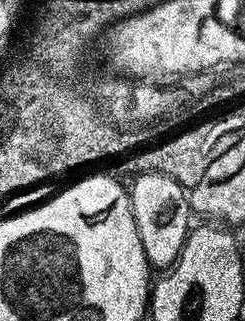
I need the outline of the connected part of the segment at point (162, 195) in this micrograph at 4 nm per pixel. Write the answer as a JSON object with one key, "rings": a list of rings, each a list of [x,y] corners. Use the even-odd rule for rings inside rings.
{"rings":[[[141,172],[135,177],[135,180],[136,185],[131,185],[130,195],[142,250],[153,269],[171,269],[172,265],[176,263],[176,259],[180,257],[184,240],[190,231],[189,201],[185,197],[184,200],[180,197],[181,185],[173,182],[162,172]]]}

